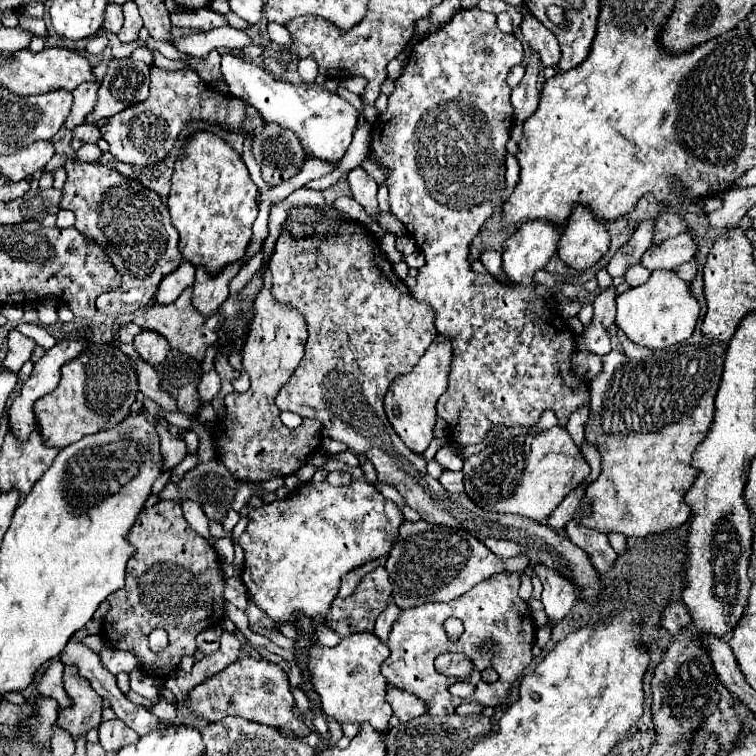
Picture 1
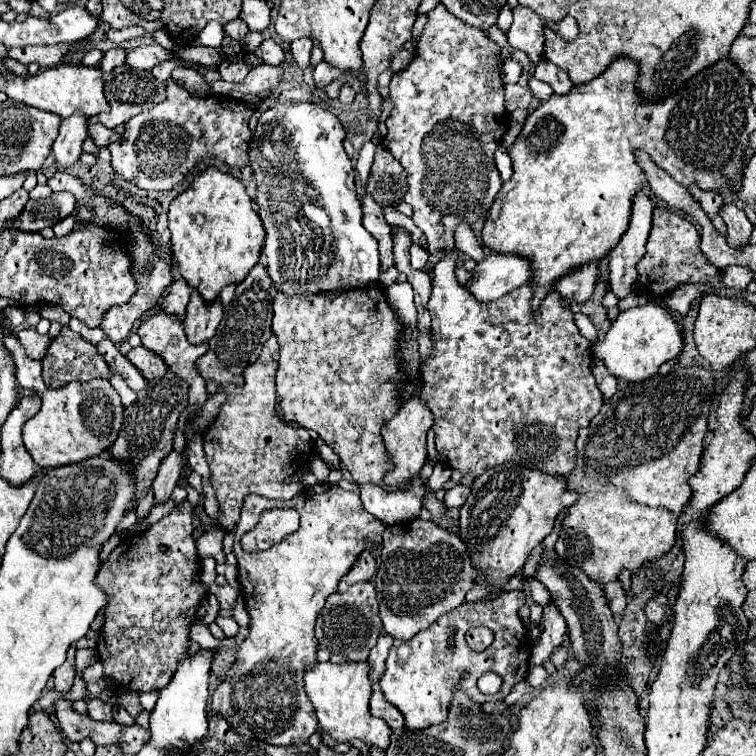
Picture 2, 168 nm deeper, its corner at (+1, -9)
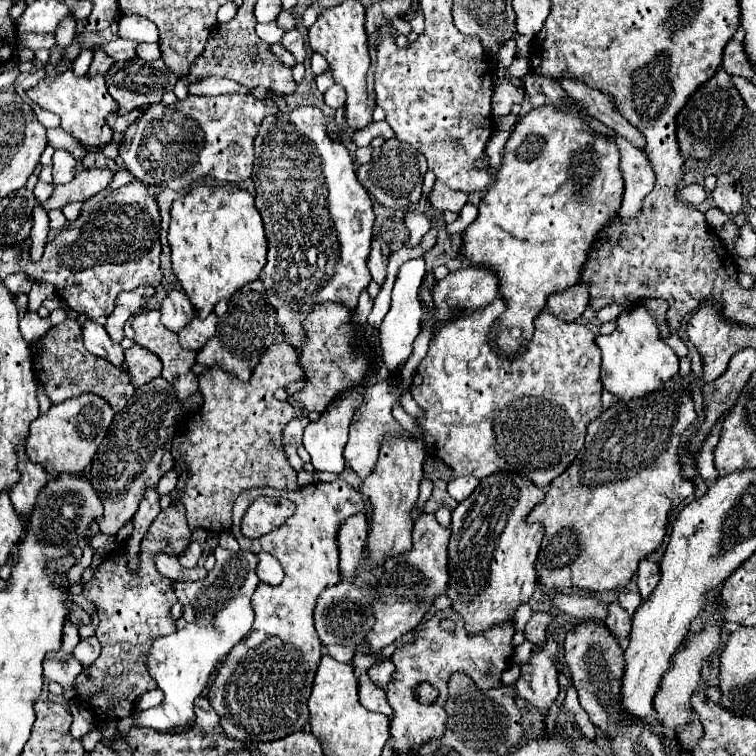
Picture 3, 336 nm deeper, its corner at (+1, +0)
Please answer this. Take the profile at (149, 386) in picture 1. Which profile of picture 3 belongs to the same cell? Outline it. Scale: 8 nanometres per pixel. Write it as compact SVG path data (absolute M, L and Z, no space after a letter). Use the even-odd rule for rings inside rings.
M88 319L82 325L82 339L84 339L84 347L96 355L102 357L110 363L114 363L116 367L122 369L122 359L124 359L124 349L118 343L112 343L110 335L106 335L106 329L102 325L98 325L96 321Z

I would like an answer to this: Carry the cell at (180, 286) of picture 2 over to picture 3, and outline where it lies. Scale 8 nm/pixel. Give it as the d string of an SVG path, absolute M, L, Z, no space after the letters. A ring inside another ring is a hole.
M174 289L162 301L160 313L162 313L162 325L174 333L180 333L190 323L194 307L182 289Z

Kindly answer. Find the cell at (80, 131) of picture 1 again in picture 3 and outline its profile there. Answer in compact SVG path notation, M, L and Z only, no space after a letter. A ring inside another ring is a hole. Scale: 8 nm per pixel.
M134 109L134 111L126 113L126 115L116 115L116 113L114 113L114 115L110 115L108 123L110 123L110 127L114 127L116 133L122 133L122 131L126 131L140 115L142 115L140 109Z

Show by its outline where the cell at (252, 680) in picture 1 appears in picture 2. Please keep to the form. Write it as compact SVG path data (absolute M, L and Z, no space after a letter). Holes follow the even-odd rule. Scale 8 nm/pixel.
M316 484L302 488L292 500L288 502L274 502L260 496L246 496L240 522L236 526L236 540L234 540L234 554L238 558L238 582L242 588L242 596L246 600L246 610L250 614L250 634L244 644L238 646L238 656L232 668L228 670L224 682L214 690L210 700L210 710L216 716L224 716L232 728L246 736L258 738L274 746L290 746L308 742L308 738L318 728L318 718L314 716L314 708L304 692L302 672L316 664L316 636L314 636L314 622L318 612L322 610L326 598L338 590L338 582L350 568L356 564L358 556L368 550L368 546L378 548L382 546L382 532L386 526L364 510L360 496L354 492L346 492L336 484ZM270 508L292 508L300 514L300 528L284 538L280 544L274 544L262 552L246 552L240 546L242 536L252 530L260 516Z

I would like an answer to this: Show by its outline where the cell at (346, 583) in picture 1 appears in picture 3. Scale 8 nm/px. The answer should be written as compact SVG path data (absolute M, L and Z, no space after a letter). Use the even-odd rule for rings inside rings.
M356 513L348 517L336 535L338 551L340 551L340 573L344 577L354 577L354 571L360 565L368 535L368 521L366 513Z

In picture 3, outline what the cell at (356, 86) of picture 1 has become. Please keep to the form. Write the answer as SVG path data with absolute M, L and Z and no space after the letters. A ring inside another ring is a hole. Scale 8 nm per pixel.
M332 85L326 93L324 93L324 103L332 109L340 109L344 107L344 101L346 101L346 91L342 91L342 87L338 85Z

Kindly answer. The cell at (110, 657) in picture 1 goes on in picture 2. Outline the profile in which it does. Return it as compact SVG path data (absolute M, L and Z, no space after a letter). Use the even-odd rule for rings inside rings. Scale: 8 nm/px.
M100 662L90 664L90 666L82 672L82 678L84 678L86 682L98 682L98 680L102 680L102 678L104 678L104 668L102 668L102 664L100 664Z

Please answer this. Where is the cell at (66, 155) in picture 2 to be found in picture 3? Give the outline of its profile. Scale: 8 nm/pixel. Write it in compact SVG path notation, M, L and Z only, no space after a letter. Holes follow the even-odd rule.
M58 149L54 153L54 171L52 171L52 179L54 179L54 187L70 183L76 175L76 161L74 157L66 151L66 149Z

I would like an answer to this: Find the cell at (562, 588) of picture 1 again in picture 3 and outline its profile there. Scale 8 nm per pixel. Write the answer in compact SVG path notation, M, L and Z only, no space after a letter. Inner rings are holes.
M546 639L546 645L534 655L528 665L522 667L522 675L516 681L516 693L528 699L544 717L560 693L558 671L554 667L556 655L558 645L552 639Z

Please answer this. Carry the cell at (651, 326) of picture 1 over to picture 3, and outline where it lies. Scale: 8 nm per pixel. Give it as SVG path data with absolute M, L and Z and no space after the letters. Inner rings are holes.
M636 305L634 309L624 309L618 317L618 327L612 335L598 335L598 347L602 349L602 371L600 381L606 391L622 401L632 401L654 391L660 391L668 379L678 373L676 353L660 339L654 317Z

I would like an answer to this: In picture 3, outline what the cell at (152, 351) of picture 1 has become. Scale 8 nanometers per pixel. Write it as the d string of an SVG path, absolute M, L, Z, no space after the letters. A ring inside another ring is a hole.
M138 345L124 351L124 367L134 387L150 383L152 379L160 377L160 371L162 371L160 359L154 353Z

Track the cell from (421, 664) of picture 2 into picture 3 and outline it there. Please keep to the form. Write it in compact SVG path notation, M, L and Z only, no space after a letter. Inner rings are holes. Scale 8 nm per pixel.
M442 609L436 611L436 615L424 625L422 631L416 633L416 643L404 645L394 651L392 663L396 665L396 673L390 681L390 687L386 689L388 703L394 709L394 719L390 721L390 735L392 735L392 751L396 755L400 753L416 753L424 743L438 739L446 731L446 699L448 699L448 681L450 675L460 671L468 675L480 689L494 689L500 683L502 671L510 665L512 661L512 637L514 637L514 627L512 623L506 625L496 625L492 631L480 633L480 635L468 635L464 629L462 619L456 621L456 629L452 633L446 633L440 627L440 619L452 619L454 611L452 609ZM420 681L430 681L434 687L438 687L440 697L432 705L420 705L414 697L414 687Z

